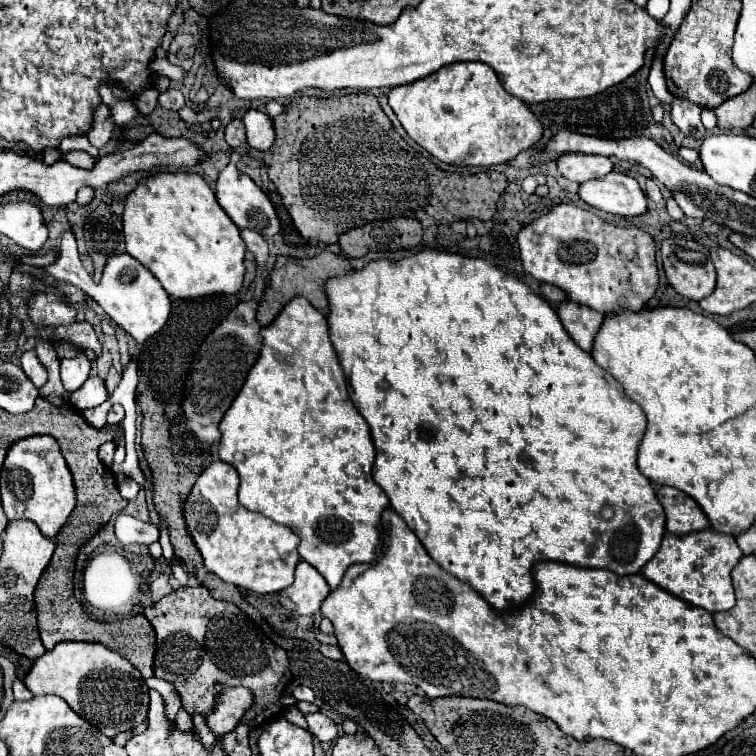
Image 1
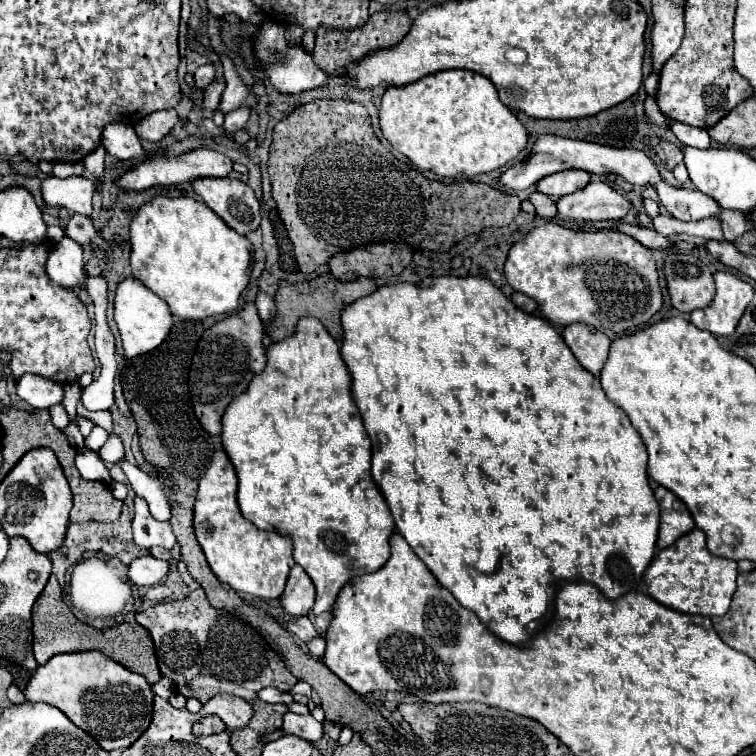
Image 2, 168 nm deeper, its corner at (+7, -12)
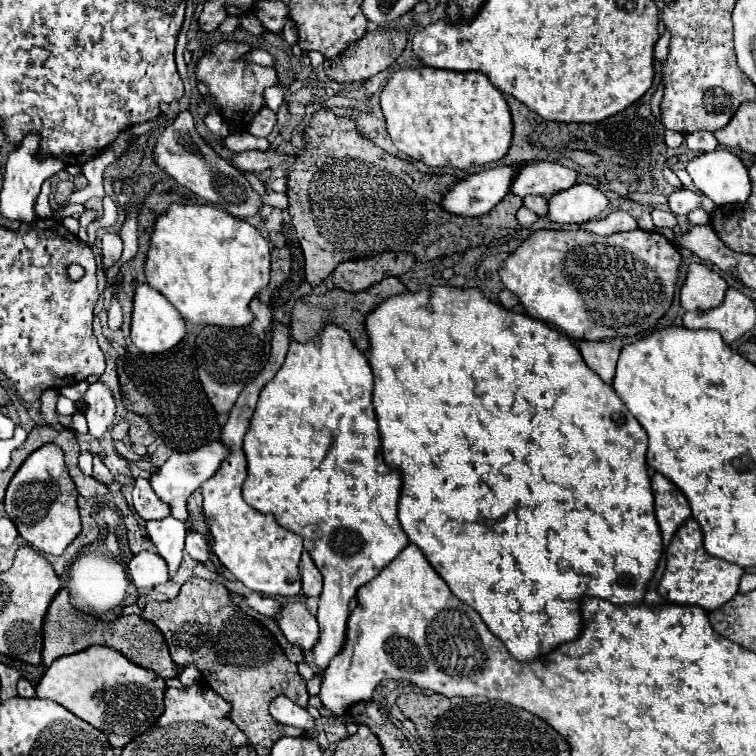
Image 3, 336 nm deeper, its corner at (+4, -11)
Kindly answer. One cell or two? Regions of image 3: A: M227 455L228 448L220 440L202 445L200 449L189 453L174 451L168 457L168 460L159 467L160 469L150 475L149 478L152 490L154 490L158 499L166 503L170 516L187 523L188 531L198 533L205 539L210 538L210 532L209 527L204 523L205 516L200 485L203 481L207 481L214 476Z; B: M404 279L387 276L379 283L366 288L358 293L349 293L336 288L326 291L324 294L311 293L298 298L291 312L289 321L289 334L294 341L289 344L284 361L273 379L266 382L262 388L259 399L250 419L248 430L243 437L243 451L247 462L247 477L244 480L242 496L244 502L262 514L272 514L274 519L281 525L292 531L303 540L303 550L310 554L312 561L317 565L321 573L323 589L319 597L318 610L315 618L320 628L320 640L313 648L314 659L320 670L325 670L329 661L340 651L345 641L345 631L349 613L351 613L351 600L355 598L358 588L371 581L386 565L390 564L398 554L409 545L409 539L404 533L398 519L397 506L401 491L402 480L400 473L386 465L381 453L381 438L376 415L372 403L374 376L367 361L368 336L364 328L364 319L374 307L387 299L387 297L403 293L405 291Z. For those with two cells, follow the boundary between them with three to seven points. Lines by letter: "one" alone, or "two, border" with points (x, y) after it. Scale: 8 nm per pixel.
A: two, border (199, 488), (197, 487), (186, 499), (187, 519), (184, 521)
B: two, border (294, 340), (305, 342), (316, 336), (327, 324), (337, 324), (365, 355)

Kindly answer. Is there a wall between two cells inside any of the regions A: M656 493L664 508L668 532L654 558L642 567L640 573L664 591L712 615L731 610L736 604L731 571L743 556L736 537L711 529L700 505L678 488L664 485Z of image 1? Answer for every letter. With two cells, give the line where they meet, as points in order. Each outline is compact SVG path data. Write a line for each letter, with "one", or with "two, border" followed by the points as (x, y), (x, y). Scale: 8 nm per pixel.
A: two, border (710, 528), (707, 527), (683, 534), (668, 532)

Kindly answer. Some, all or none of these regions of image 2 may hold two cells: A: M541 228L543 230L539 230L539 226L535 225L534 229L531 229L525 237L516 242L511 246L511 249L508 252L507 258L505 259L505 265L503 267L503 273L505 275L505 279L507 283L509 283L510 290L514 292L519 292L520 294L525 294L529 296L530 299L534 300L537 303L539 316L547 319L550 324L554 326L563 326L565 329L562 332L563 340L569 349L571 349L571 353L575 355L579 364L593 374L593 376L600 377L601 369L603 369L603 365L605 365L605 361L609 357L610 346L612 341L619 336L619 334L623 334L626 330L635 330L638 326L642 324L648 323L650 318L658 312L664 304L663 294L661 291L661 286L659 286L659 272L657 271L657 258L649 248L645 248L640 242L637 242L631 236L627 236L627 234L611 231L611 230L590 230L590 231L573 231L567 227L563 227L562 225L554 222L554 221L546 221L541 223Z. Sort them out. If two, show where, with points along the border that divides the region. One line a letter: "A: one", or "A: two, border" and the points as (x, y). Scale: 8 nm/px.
A: two, border (564, 328), (573, 322), (587, 323), (596, 327), (611, 341)

